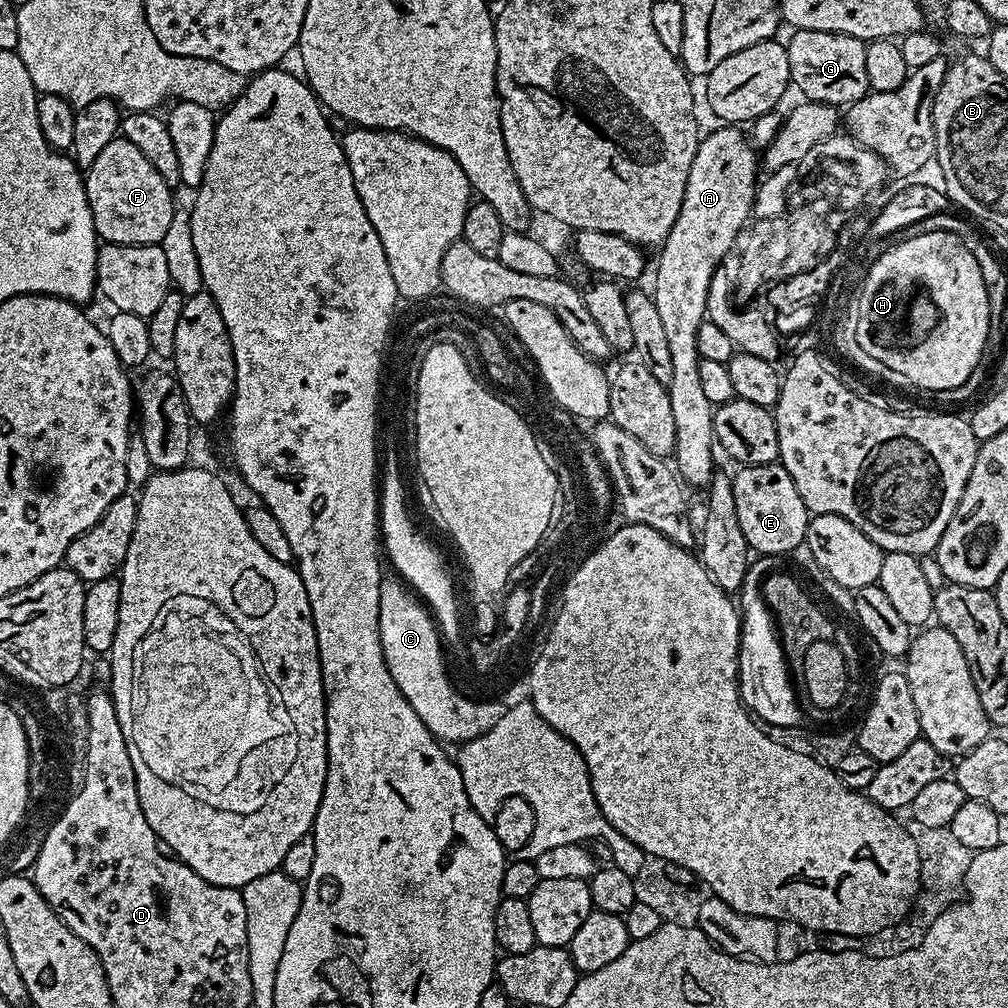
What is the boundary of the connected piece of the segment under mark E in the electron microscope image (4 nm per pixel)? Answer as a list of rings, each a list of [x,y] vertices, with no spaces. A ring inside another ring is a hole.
[[[749,464],[741,467],[732,477],[734,506],[738,510],[738,523],[753,553],[761,556],[783,557],[805,543],[810,513],[794,486],[794,478],[783,464]]]

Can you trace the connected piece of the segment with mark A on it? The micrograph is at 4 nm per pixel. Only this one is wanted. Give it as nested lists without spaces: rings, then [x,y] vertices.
[[[720,126],[717,132],[712,132],[701,139],[698,150],[694,154],[694,162],[690,162],[690,178],[686,178],[686,194],[682,198],[682,210],[678,210],[678,218],[674,222],[674,226],[670,230],[670,234],[665,238],[663,244],[659,245],[658,253],[660,252],[660,265],[656,268],[656,292],[654,291],[654,299],[658,306],[658,314],[662,317],[662,327],[666,333],[666,342],[670,349],[670,359],[673,370],[673,377],[670,378],[670,382],[666,386],[668,393],[670,394],[670,407],[674,413],[674,434],[676,435],[676,450],[674,453],[674,468],[678,473],[681,481],[685,485],[703,489],[712,480],[712,474],[714,471],[714,461],[712,459],[712,449],[714,447],[714,437],[712,435],[712,414],[714,406],[710,402],[710,398],[706,398],[706,394],[702,390],[700,381],[700,375],[698,375],[698,366],[700,365],[701,358],[698,354],[698,330],[702,327],[707,317],[708,311],[706,310],[706,294],[710,292],[710,278],[721,267],[720,264],[724,260],[724,255],[731,250],[736,244],[736,239],[741,236],[745,231],[748,216],[753,215],[752,204],[756,201],[756,190],[758,187],[758,175],[756,176],[756,164],[758,168],[758,152],[747,139],[740,140],[741,129],[736,126]]]

